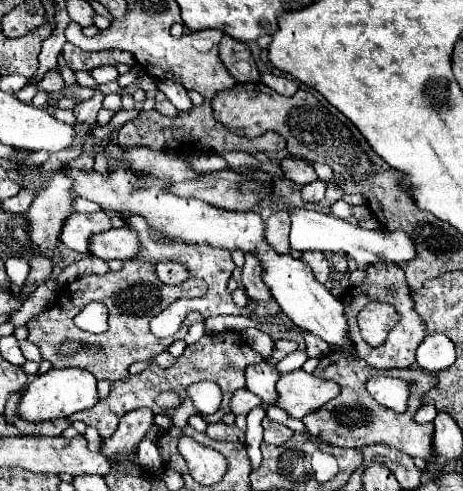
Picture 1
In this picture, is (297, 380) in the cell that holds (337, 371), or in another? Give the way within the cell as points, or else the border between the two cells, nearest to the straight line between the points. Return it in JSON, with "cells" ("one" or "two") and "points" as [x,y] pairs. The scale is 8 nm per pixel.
{"cells":"two","points":[[302,420],[302,417],[305,417],[308,413],[317,411],[328,401],[335,399],[341,391],[339,383],[315,376],[314,374]]}

